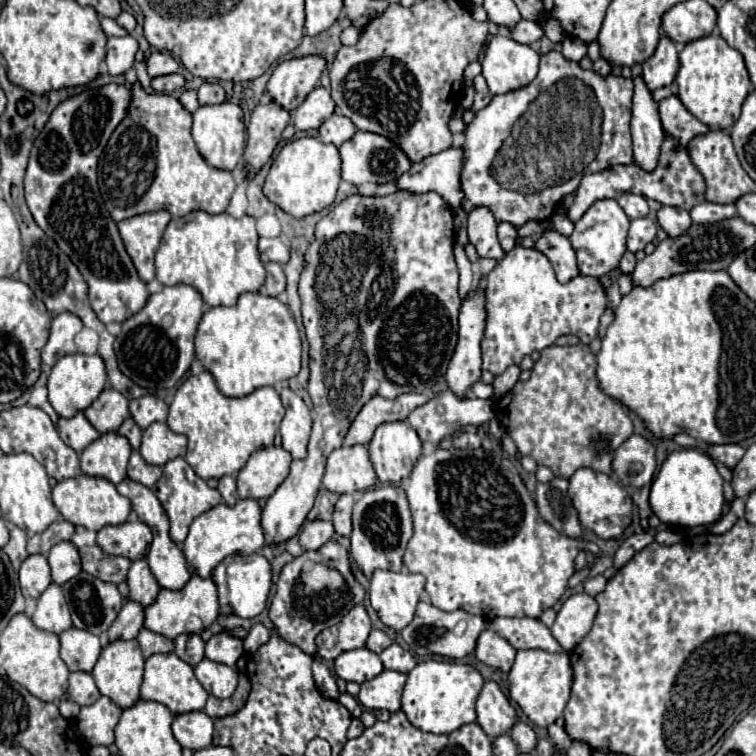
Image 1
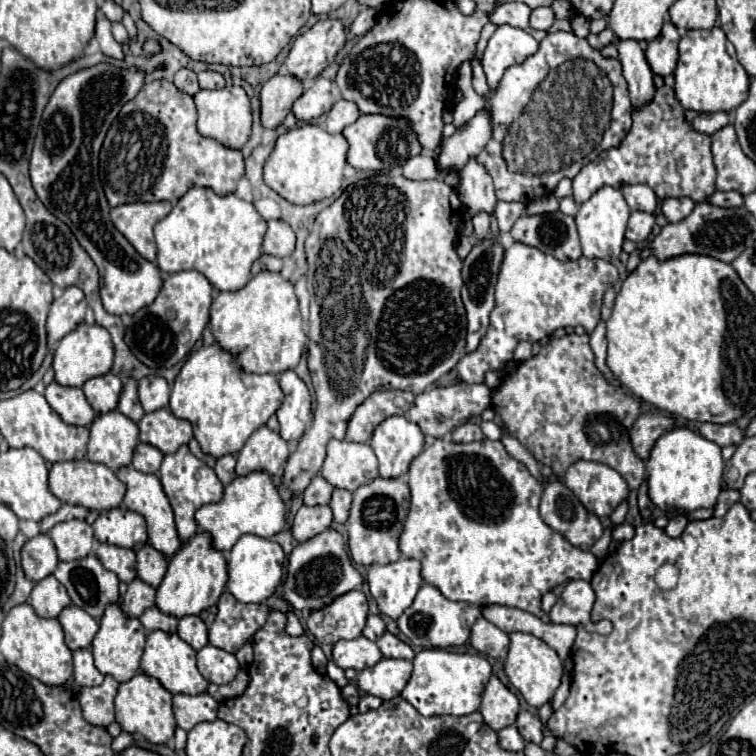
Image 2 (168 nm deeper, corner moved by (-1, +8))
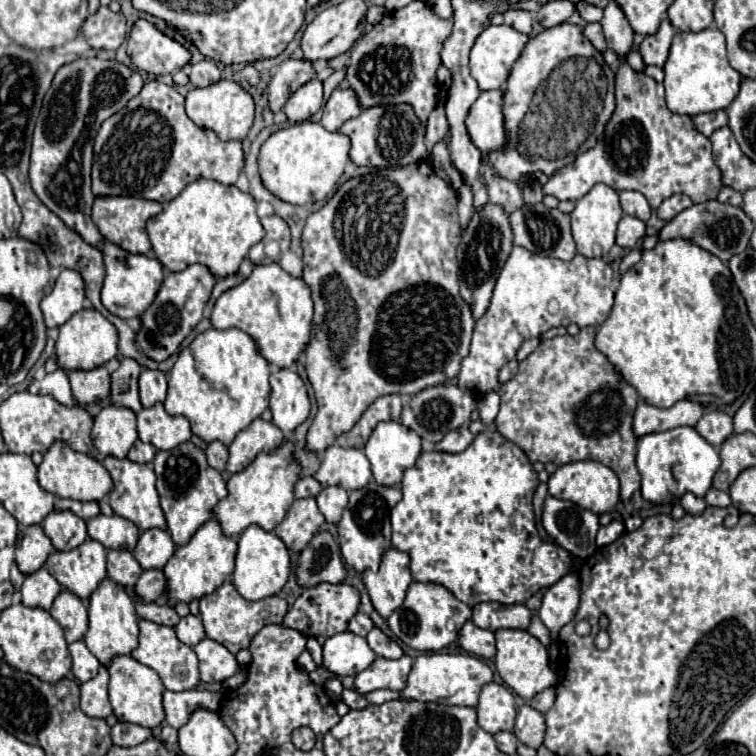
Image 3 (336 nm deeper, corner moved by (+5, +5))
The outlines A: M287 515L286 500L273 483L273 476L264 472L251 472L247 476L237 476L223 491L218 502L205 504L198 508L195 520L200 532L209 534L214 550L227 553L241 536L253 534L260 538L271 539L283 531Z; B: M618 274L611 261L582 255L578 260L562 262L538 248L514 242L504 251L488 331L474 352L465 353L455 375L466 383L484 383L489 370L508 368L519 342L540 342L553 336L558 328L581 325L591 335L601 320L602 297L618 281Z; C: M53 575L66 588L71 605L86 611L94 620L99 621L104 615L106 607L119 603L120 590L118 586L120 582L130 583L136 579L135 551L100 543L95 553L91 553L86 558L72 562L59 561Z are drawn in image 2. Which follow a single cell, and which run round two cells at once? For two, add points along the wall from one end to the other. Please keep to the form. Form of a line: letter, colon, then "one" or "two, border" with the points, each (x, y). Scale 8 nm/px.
A: one
B: one
C: two, border (95, 553), (95, 557), (121, 581)

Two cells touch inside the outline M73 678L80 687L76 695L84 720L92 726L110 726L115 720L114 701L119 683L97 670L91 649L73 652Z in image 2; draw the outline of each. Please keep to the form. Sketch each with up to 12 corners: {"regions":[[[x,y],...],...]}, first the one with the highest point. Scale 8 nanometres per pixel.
{"regions":[[[91,649],[73,652],[73,678],[80,688],[102,684]],[[119,683],[102,684],[76,692],[82,715],[92,726],[115,720]]]}

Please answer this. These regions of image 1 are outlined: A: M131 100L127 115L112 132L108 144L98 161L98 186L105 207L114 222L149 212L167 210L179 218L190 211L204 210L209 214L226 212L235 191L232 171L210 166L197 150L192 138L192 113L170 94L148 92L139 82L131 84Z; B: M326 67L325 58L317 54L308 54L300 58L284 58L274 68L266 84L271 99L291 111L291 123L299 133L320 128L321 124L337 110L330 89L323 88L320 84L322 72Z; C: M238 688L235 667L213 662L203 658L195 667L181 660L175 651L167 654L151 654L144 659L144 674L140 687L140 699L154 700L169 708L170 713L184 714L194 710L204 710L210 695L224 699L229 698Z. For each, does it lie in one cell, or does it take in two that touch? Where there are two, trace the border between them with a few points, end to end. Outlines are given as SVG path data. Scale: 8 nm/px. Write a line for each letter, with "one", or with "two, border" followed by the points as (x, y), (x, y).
A: one
B: two, border (319, 82), (304, 98), (291, 112)
C: two, border (194, 667), (193, 672), (196, 680), (210, 694)

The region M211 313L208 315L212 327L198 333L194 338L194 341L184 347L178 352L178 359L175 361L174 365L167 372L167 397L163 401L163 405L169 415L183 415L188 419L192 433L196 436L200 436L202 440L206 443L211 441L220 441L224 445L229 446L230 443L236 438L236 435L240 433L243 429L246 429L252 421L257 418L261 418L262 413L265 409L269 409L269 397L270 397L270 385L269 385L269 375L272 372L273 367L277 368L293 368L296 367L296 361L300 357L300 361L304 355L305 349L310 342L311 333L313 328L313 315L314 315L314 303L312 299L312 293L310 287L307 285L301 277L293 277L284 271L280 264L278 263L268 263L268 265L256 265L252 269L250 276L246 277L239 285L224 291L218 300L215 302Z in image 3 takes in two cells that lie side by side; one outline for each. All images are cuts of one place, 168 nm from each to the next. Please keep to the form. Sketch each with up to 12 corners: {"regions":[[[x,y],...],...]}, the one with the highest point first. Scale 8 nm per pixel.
{"regions":[[[278,263],[224,291],[212,327],[237,328],[272,367],[311,339],[310,287]],[[211,327],[179,350],[163,405],[229,446],[269,409],[252,335]]]}

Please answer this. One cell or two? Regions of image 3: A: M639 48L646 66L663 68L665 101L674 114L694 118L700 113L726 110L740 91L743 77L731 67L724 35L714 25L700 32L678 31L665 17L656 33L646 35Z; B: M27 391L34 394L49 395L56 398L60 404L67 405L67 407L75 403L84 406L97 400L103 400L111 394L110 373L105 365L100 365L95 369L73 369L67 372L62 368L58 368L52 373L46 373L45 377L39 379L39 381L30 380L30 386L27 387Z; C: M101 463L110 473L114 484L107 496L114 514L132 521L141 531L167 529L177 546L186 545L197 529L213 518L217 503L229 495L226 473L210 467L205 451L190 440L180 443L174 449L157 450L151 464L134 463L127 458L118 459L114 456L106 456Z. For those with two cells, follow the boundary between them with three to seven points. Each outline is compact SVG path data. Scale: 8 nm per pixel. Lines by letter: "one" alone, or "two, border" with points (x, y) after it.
A: two, border (677, 30), (671, 39), (667, 58), (662, 65), (663, 67)
B: two, border (67, 372), (71, 395), (76, 402)
C: two, border (151, 464), (155, 475), (154, 486), (158, 496), (159, 507), (163, 513), (167, 528)

